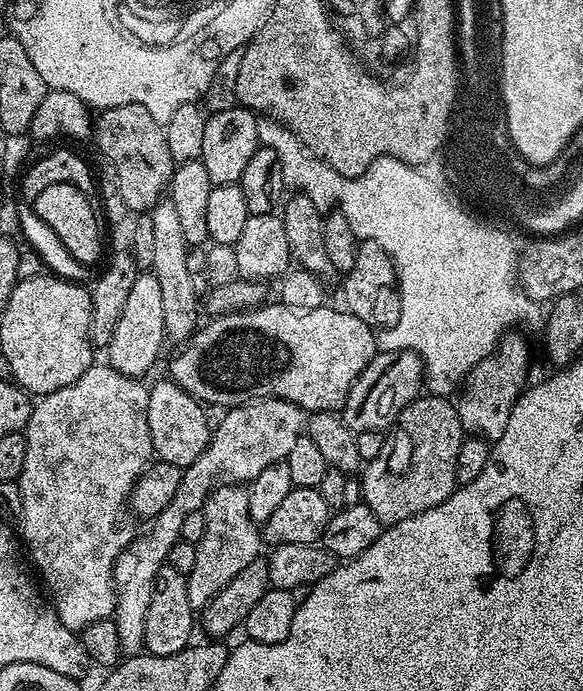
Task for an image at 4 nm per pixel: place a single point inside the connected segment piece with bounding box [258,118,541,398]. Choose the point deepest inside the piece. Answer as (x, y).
(459, 289)

